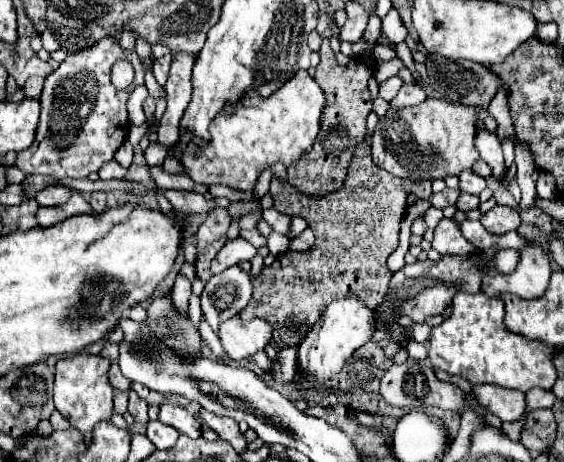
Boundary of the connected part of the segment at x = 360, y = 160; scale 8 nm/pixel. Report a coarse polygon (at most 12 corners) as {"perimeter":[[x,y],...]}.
{"perimeter":[[362,141],[338,193],[274,177],[274,209],[316,241],[252,277],[240,319],[300,345],[336,299],[374,309],[408,195]]}

